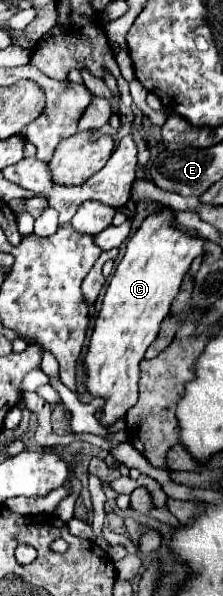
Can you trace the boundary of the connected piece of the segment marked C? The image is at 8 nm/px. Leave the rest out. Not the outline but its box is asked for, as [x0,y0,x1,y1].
[85,206,207,426]

